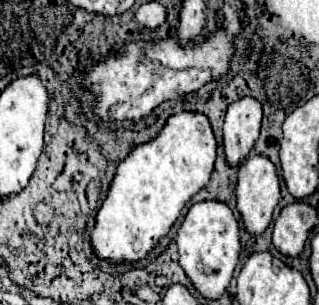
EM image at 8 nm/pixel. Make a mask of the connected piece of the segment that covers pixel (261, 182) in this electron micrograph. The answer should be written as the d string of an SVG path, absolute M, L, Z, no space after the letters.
M250 155L242 165L240 165L240 171L238 171L238 187L236 187L236 199L238 199L238 211L240 211L240 217L246 225L246 231L250 235L260 235L266 231L266 227L270 225L272 221L272 213L274 213L274 207L278 205L280 201L280 181L278 181L278 175L276 175L276 167L272 165L272 161L268 157L262 157L262 155Z

